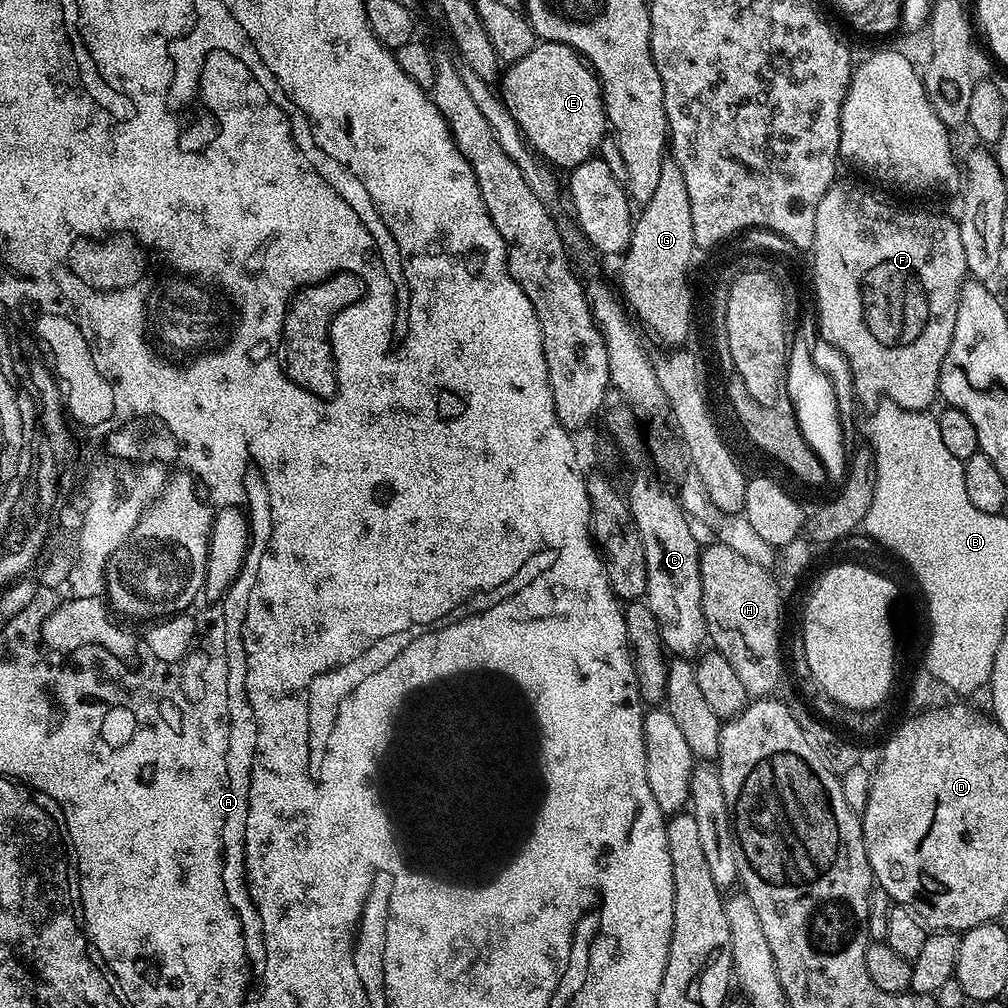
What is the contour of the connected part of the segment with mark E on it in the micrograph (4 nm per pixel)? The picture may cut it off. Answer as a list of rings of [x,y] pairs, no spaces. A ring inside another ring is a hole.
[[[537,43],[530,54],[526,54],[526,58],[507,65],[502,76],[503,84],[504,104],[510,110],[514,122],[518,122],[520,132],[528,141],[528,147],[541,161],[547,162],[556,170],[571,170],[597,155],[599,143],[609,127],[608,116],[604,112],[604,95],[600,92],[600,81],[579,52],[565,44]]]

